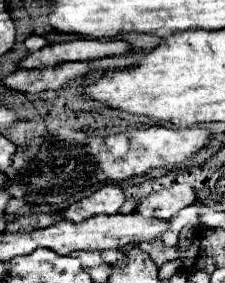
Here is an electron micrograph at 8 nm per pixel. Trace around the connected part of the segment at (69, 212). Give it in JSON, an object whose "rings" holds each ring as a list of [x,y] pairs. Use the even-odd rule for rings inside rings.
{"rings":[[[107,183],[101,189],[93,191],[91,195],[83,197],[81,201],[69,205],[63,211],[65,219],[73,219],[73,221],[83,221],[87,217],[93,217],[97,213],[117,213],[121,209],[121,205],[125,203],[125,193],[117,183]]]}

